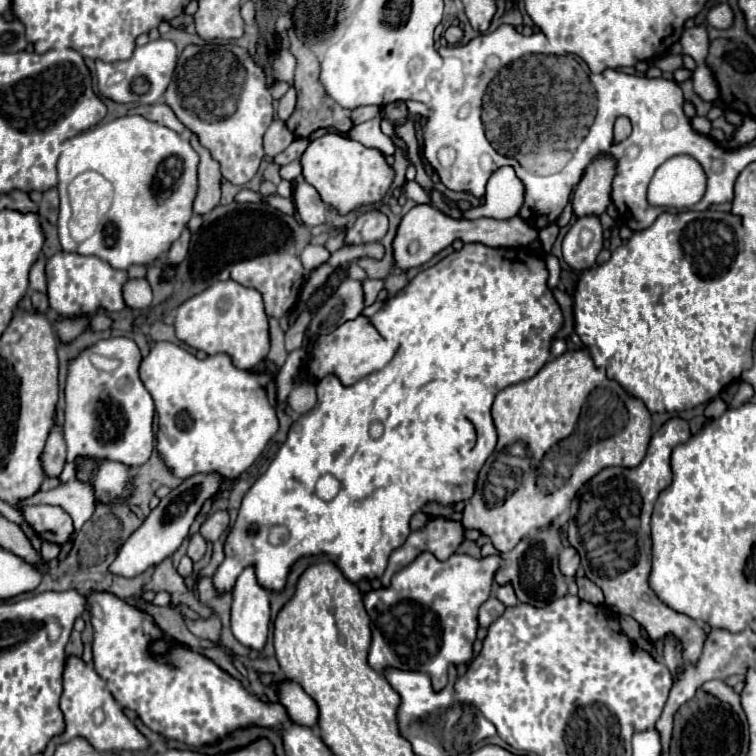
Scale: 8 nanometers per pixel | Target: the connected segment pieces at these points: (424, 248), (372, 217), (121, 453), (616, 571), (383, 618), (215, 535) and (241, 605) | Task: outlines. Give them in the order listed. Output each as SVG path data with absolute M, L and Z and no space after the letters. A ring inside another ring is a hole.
M430 204L414 206L404 218L398 228L398 234L394 238L394 258L400 268L414 268L426 264L432 256L436 256L440 250L448 248L454 240L462 240L464 244L486 244L490 248L518 248L526 246L534 240L538 240L538 232L530 228L522 218L514 216L508 220L494 220L494 218L480 218L480 220L454 220L446 214L442 214L438 208Z
M368 210L360 214L354 226L346 234L348 244L366 244L384 238L388 232L388 216L380 210Z
M112 336L98 340L96 344L84 348L68 362L66 376L66 464L60 474L62 482L74 480L78 474L78 458L88 460L114 460L128 468L142 466L154 450L154 400L138 376L140 350L134 340L124 336ZM96 352L108 358L118 358L120 366L112 372L104 372L92 366L88 354Z
M672 418L652 436L648 454L646 454L646 458L642 460L640 466L636 466L636 468L604 468L598 476L594 476L584 486L582 500L580 500L580 512L574 518L574 526L576 526L578 534L572 534L572 520L570 520L568 540L578 550L580 558L582 558L582 568L586 572L586 578L590 578L604 592L608 608L612 608L618 614L632 616L648 632L652 642L666 640L666 634L674 634L672 638L682 646L682 662L684 664L696 664L700 654L702 654L706 632L702 630L702 626L698 626L688 616L678 614L672 608L668 608L664 602L660 602L658 596L648 586L650 560L652 560L652 554L650 554L650 546L652 546L652 542L650 542L650 516L652 516L652 508L654 508L654 502L656 502L658 494L672 484L670 454L672 454L674 446L686 442L688 438L690 438L688 424L682 418Z
M422 552L414 562L394 574L390 588L368 592L364 606L372 620L370 666L376 672L398 668L430 674L432 688L440 692L448 680L448 666L472 660L478 608L490 598L494 574L500 566L500 556L476 560L468 554L452 554L440 562L434 554Z
M216 510L212 512L200 526L200 534L204 536L204 540L210 540L210 542L216 542L228 528L230 524L230 518L228 518L228 512L226 510Z
M246 568L232 590L232 632L246 648L264 650L270 628L268 592L256 582L254 570Z

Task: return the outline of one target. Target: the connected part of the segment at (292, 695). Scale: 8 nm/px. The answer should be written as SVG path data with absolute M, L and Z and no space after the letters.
M288 680L278 688L278 702L288 710L294 722L302 726L316 726L318 706L296 682Z

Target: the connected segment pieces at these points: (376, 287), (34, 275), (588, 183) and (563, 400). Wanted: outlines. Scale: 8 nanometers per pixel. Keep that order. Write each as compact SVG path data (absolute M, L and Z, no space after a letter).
M370 280L370 282L364 282L366 306L374 304L374 300L376 300L376 296L378 296L378 292L380 292L380 290L382 290L382 282L374 282L374 280Z
M38 258L30 270L30 288L38 292L46 292L46 276L44 276L44 258Z
M598 156L586 170L572 194L572 210L580 216L600 216L610 204L610 188L616 162L610 156Z
M576 350L548 362L534 378L500 390L492 406L494 426L498 426L498 446L522 442L532 454L532 464L538 466L552 444L572 434L586 396L598 386L596 378L598 367L594 366L588 352Z

